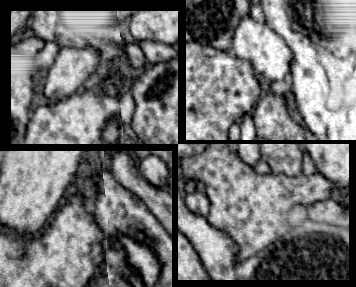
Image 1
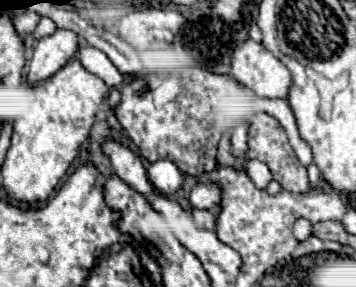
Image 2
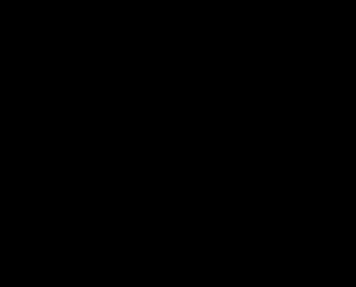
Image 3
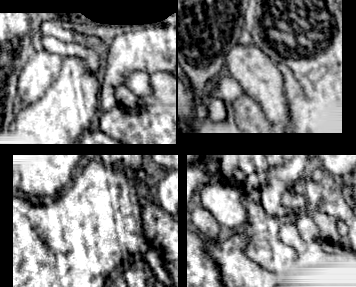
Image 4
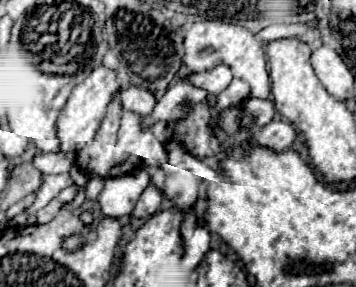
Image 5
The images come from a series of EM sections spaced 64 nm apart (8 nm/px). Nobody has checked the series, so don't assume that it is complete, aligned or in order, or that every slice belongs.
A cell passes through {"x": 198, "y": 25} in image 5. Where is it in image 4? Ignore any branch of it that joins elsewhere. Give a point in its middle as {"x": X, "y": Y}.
{"x": 156, "y": 50}

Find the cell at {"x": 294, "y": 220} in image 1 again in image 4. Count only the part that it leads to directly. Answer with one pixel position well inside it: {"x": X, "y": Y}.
{"x": 308, "y": 228}

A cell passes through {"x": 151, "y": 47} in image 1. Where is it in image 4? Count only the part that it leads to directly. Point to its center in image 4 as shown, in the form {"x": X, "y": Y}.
{"x": 169, "y": 90}

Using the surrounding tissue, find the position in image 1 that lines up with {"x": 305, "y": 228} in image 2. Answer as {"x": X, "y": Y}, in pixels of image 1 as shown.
{"x": 296, "y": 209}

